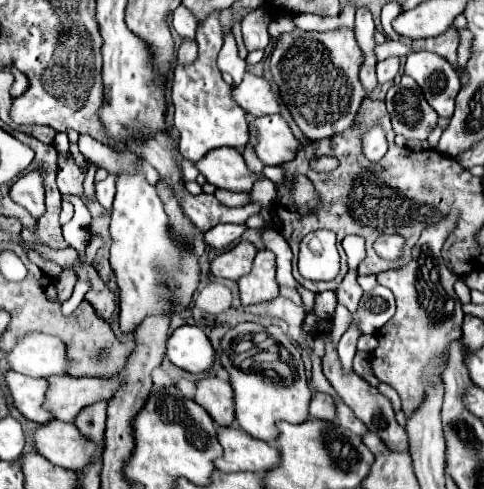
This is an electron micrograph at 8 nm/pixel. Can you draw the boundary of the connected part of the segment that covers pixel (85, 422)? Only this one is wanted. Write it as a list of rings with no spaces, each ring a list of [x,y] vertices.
[[[99,401],[93,407],[85,407],[77,419],[75,425],[85,437],[95,439],[97,443],[103,443],[103,431],[105,431],[105,413],[107,413],[107,403]]]

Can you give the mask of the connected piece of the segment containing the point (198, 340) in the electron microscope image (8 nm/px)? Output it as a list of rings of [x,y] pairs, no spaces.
[[[183,325],[167,339],[169,361],[189,373],[205,373],[215,361],[215,349],[199,327]]]

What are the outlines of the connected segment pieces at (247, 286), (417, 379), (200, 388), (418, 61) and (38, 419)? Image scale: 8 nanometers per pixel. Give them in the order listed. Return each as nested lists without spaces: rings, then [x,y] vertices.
[[[269,249],[259,251],[251,273],[241,277],[237,283],[241,289],[243,305],[267,303],[279,297],[279,285],[275,281],[275,255]]]
[[[415,247],[412,254],[415,259],[407,267],[377,275],[377,281],[393,291],[397,311],[377,333],[379,345],[371,353],[371,365],[377,379],[391,385],[399,393],[405,417],[409,417],[419,403],[423,403],[429,383],[437,383],[437,371],[433,371],[433,363],[441,359],[443,351],[453,339],[461,337],[463,323],[461,301],[453,291],[457,275],[447,269],[437,251]]]
[[[205,377],[197,383],[195,401],[213,417],[221,427],[235,423],[233,419],[233,387],[229,381],[217,377]]]
[[[425,51],[409,53],[405,75],[411,75],[417,81],[427,103],[439,113],[439,117],[449,119],[453,115],[455,95],[459,93],[459,73],[447,59]]]
[[[9,371],[5,375],[7,387],[11,391],[11,397],[15,401],[15,407],[31,421],[35,423],[49,423],[53,421],[53,415],[49,415],[49,409],[43,407],[45,393],[47,393],[47,379],[33,379],[15,371]]]

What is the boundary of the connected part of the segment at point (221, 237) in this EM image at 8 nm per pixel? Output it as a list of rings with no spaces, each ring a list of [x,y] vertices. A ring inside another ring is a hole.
[[[217,225],[205,233],[203,241],[213,249],[225,249],[233,241],[237,241],[245,229],[245,225]]]

